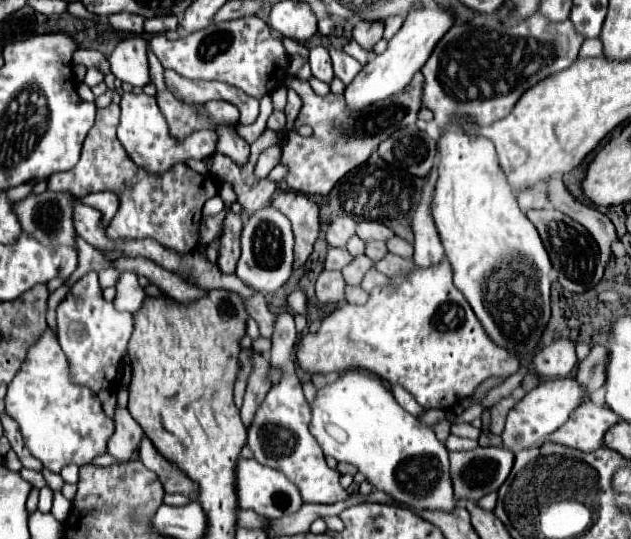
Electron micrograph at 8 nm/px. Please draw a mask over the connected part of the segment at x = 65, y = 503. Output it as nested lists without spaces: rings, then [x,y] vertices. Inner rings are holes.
[[[56,491],[56,493],[54,493],[54,507],[52,507],[52,515],[54,515],[58,521],[64,521],[64,517],[68,517],[70,509],[72,509],[72,503],[70,503],[70,501],[60,493],[60,491]]]

